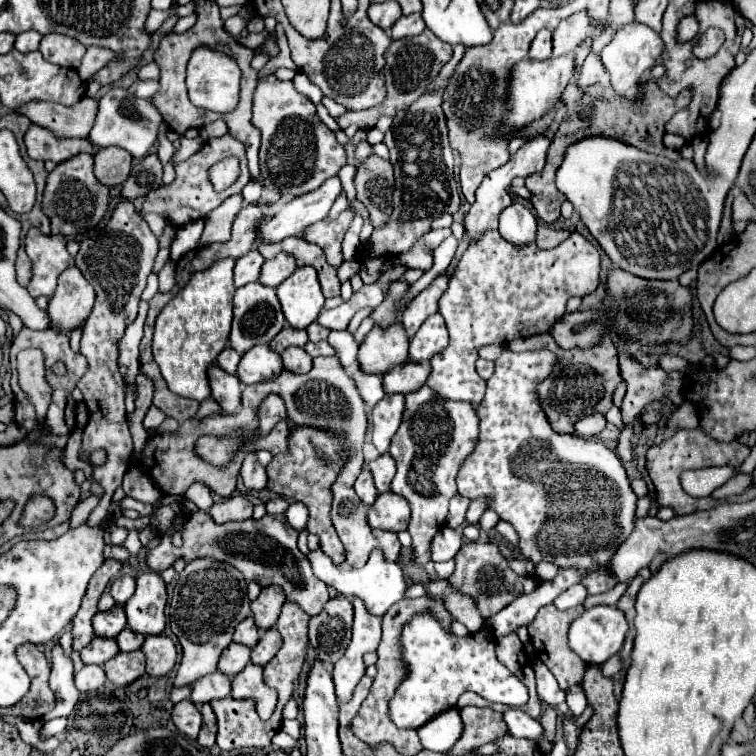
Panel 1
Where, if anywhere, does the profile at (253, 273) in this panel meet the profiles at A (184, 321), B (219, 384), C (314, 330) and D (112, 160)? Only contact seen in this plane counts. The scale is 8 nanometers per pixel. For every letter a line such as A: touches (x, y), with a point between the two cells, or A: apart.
A: touches (232, 274)
B: apart
C: apart
D: apart

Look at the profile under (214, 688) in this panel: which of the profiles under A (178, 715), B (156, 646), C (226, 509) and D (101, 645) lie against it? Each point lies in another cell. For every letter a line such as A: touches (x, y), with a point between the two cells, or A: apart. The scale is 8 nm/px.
A: touches (193, 703)
B: apart
C: apart
D: apart

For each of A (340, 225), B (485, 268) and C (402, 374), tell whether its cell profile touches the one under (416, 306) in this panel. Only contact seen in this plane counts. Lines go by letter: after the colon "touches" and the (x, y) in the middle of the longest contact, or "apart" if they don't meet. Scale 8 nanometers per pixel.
A: apart
B: touches (441, 295)
C: apart

